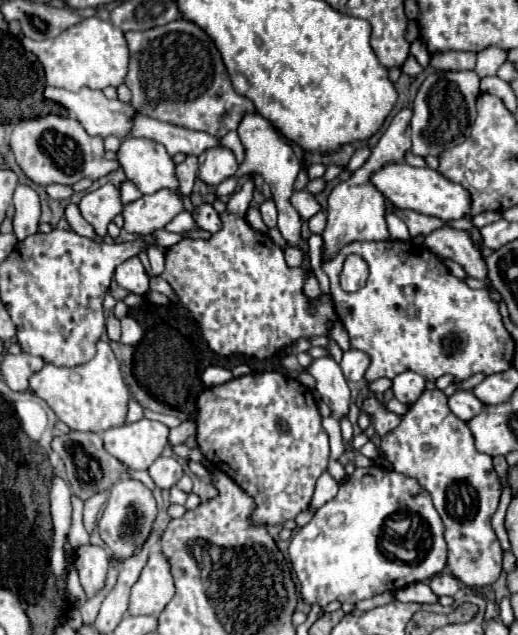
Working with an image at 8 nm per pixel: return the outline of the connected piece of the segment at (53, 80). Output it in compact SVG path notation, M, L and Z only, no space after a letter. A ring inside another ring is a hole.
M97 16L85 18L75 28L67 28L67 32L59 34L57 38L35 42L27 36L21 36L21 44L39 58L49 86L77 92L83 86L103 90L107 86L121 86L125 82L129 66L129 46L125 34L121 28L115 28L111 22Z

